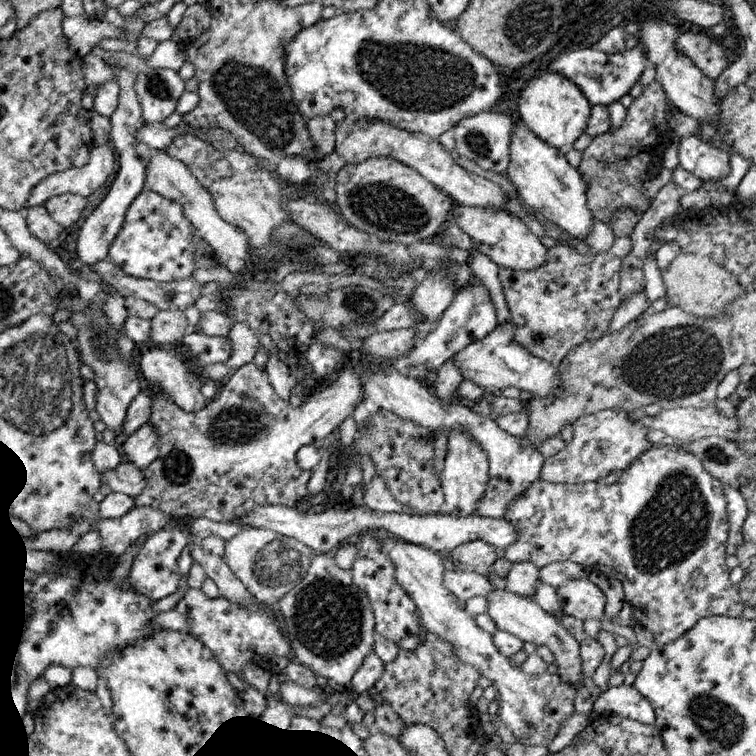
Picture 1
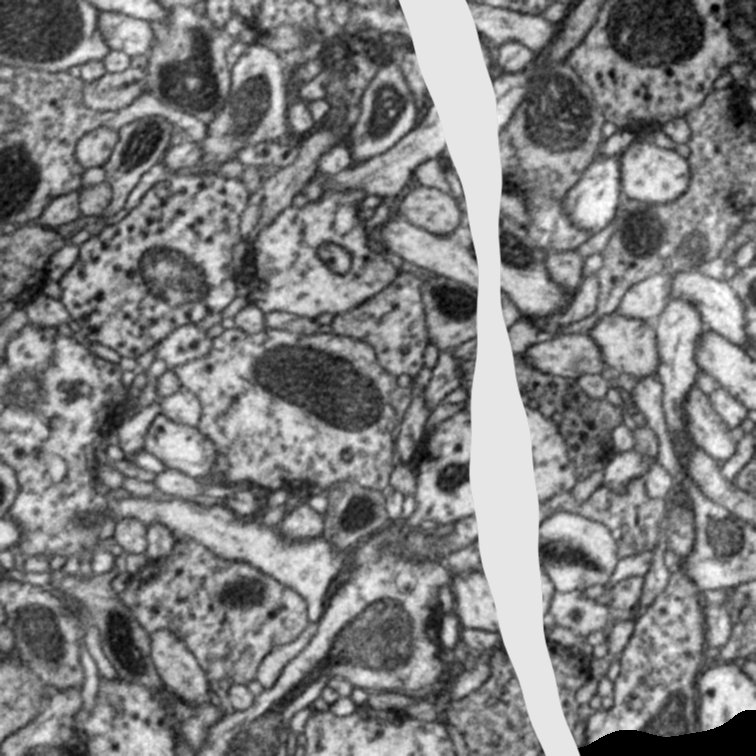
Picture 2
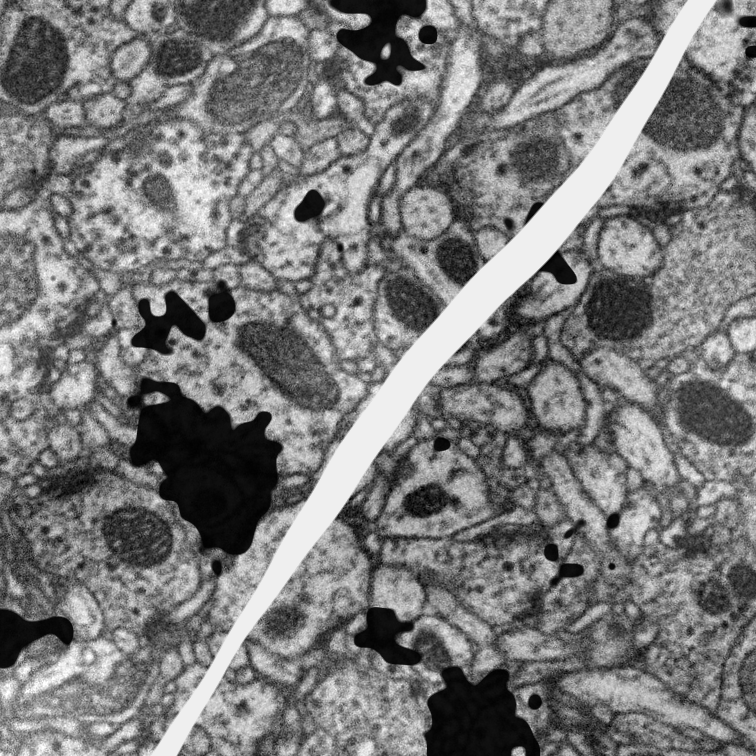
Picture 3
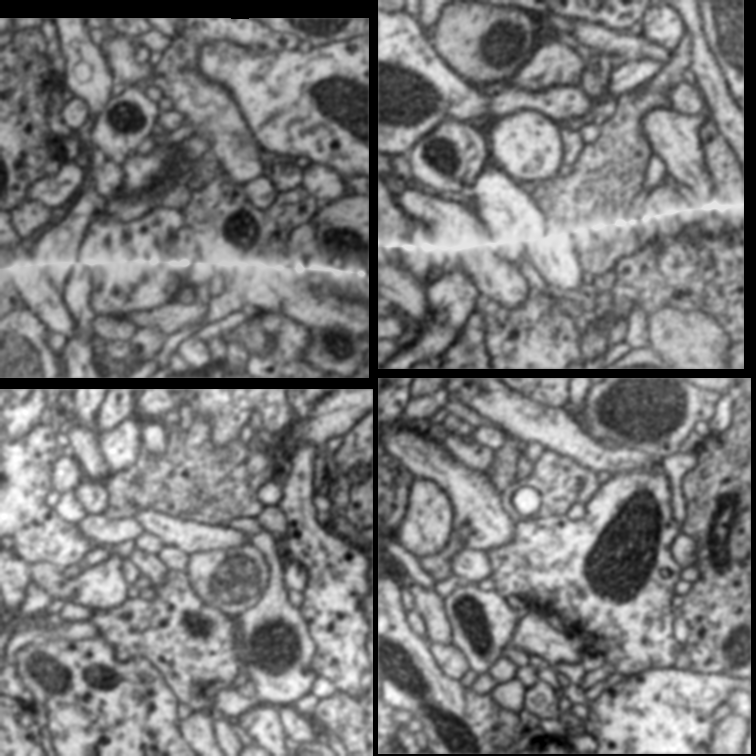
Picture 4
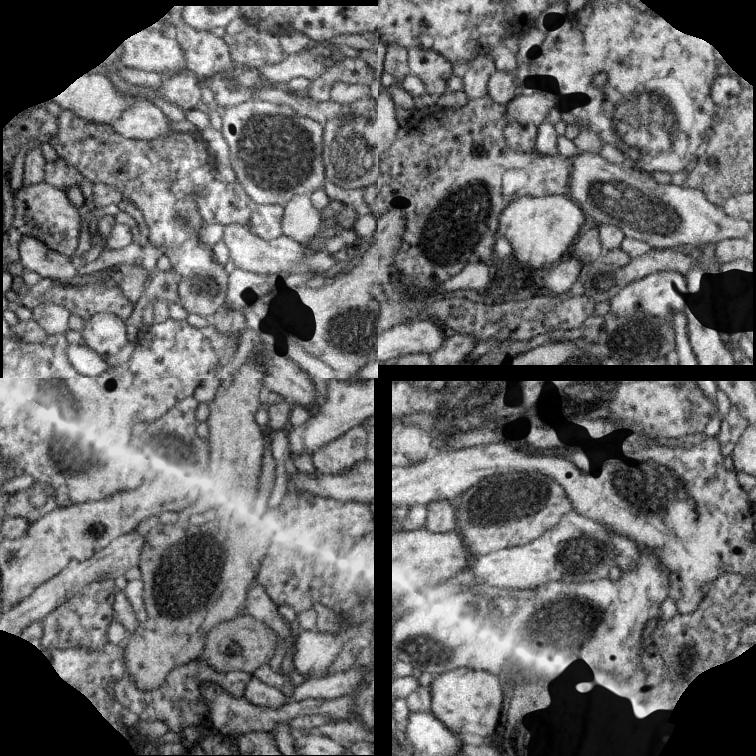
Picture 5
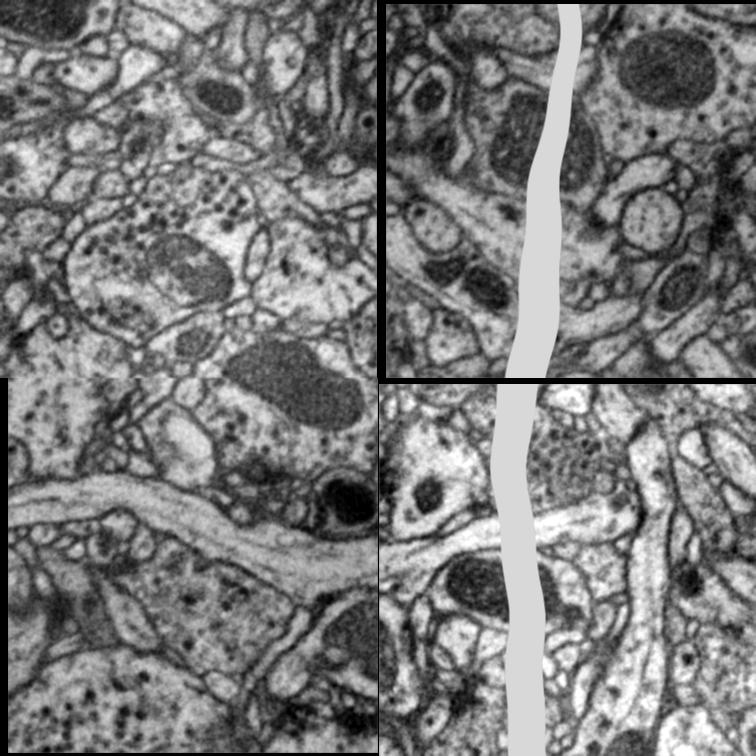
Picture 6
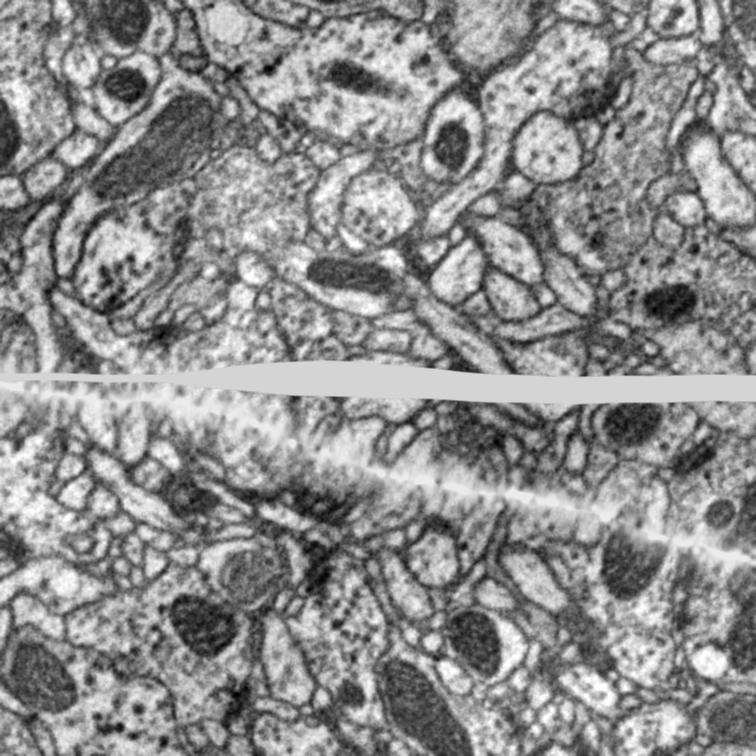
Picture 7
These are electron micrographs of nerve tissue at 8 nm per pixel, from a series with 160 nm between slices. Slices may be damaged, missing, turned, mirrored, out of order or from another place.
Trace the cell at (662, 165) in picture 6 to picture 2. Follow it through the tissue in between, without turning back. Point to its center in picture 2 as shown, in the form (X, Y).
(594, 202)

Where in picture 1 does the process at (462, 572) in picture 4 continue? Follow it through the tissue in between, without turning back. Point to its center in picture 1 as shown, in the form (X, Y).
(441, 533)

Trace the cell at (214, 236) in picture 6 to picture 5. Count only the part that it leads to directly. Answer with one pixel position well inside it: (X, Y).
(659, 295)

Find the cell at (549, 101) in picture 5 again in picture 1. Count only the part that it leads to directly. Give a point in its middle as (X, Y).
(127, 478)

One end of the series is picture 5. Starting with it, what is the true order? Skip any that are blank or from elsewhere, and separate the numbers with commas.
5, 1, 4, 7, 3, 2, 6

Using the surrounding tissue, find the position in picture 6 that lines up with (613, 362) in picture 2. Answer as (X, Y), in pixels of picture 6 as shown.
(589, 402)

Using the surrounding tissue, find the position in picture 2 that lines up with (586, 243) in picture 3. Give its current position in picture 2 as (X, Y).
(597, 174)

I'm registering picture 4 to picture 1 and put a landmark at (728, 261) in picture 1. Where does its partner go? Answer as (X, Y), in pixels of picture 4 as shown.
(699, 304)

